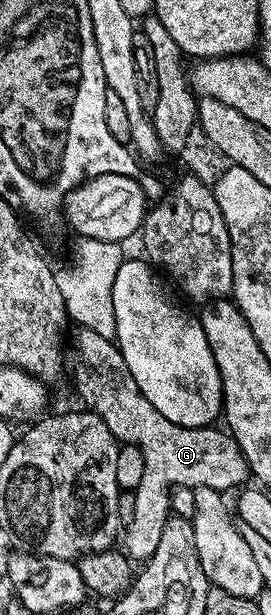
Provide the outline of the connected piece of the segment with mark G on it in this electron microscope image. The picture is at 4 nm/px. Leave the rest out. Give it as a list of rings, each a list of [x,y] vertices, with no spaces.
[[[79,329],[77,333],[78,335],[74,338],[75,344],[78,345],[78,355],[74,358],[74,382],[78,385],[79,396],[87,402],[83,403],[93,413],[102,417],[104,424],[108,424],[112,436],[117,438],[119,443],[139,446],[144,452],[144,480],[140,480],[140,484],[133,491],[136,496],[136,513],[132,516],[132,524],[124,527],[124,533],[120,538],[120,546],[122,542],[121,549],[127,559],[142,564],[156,552],[156,544],[160,544],[164,524],[171,513],[170,493],[173,487],[207,486],[219,492],[227,492],[226,490],[232,489],[233,486],[242,488],[247,485],[248,479],[251,477],[250,465],[246,462],[242,449],[234,443],[234,439],[225,429],[216,430],[217,428],[213,425],[181,427],[180,424],[166,420],[141,394],[136,380],[132,378],[132,374],[128,370],[124,356],[111,339],[96,336],[96,332],[91,330]]]

